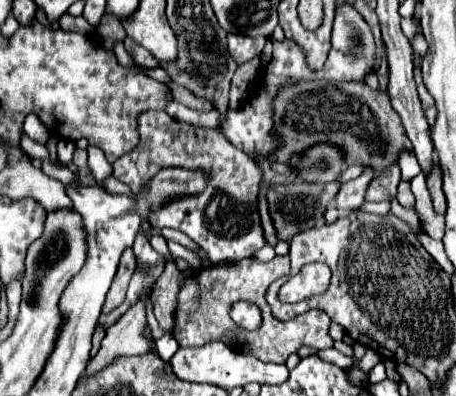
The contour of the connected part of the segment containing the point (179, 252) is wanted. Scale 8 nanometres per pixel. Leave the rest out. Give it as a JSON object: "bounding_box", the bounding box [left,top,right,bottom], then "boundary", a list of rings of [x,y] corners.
{"bounding_box":[166,240,200,268],"boundary":[[[166,240],[166,244],[168,244],[170,252],[172,252],[176,258],[184,258],[184,260],[188,260],[188,262],[190,262],[194,268],[198,268],[198,266],[200,266],[198,256],[194,256],[194,252],[190,252],[188,248],[184,248],[184,246],[180,246],[180,244],[172,242],[172,240]]]}

